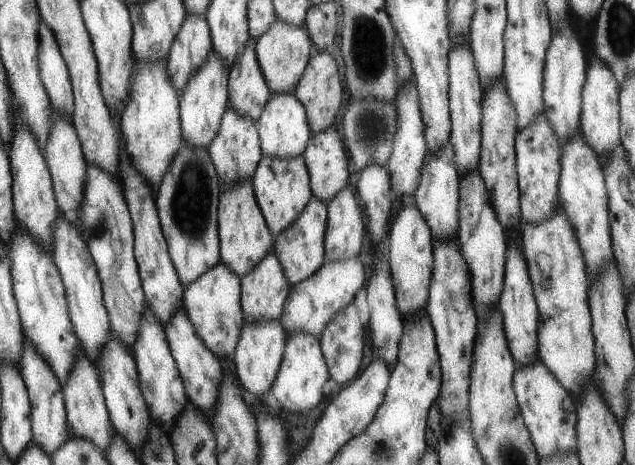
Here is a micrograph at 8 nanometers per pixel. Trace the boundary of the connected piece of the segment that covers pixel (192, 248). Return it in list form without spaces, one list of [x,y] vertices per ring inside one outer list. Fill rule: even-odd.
[[[183,143],[168,163],[168,171],[162,175],[154,198],[167,252],[183,288],[219,262],[218,198],[218,177],[207,149]]]

